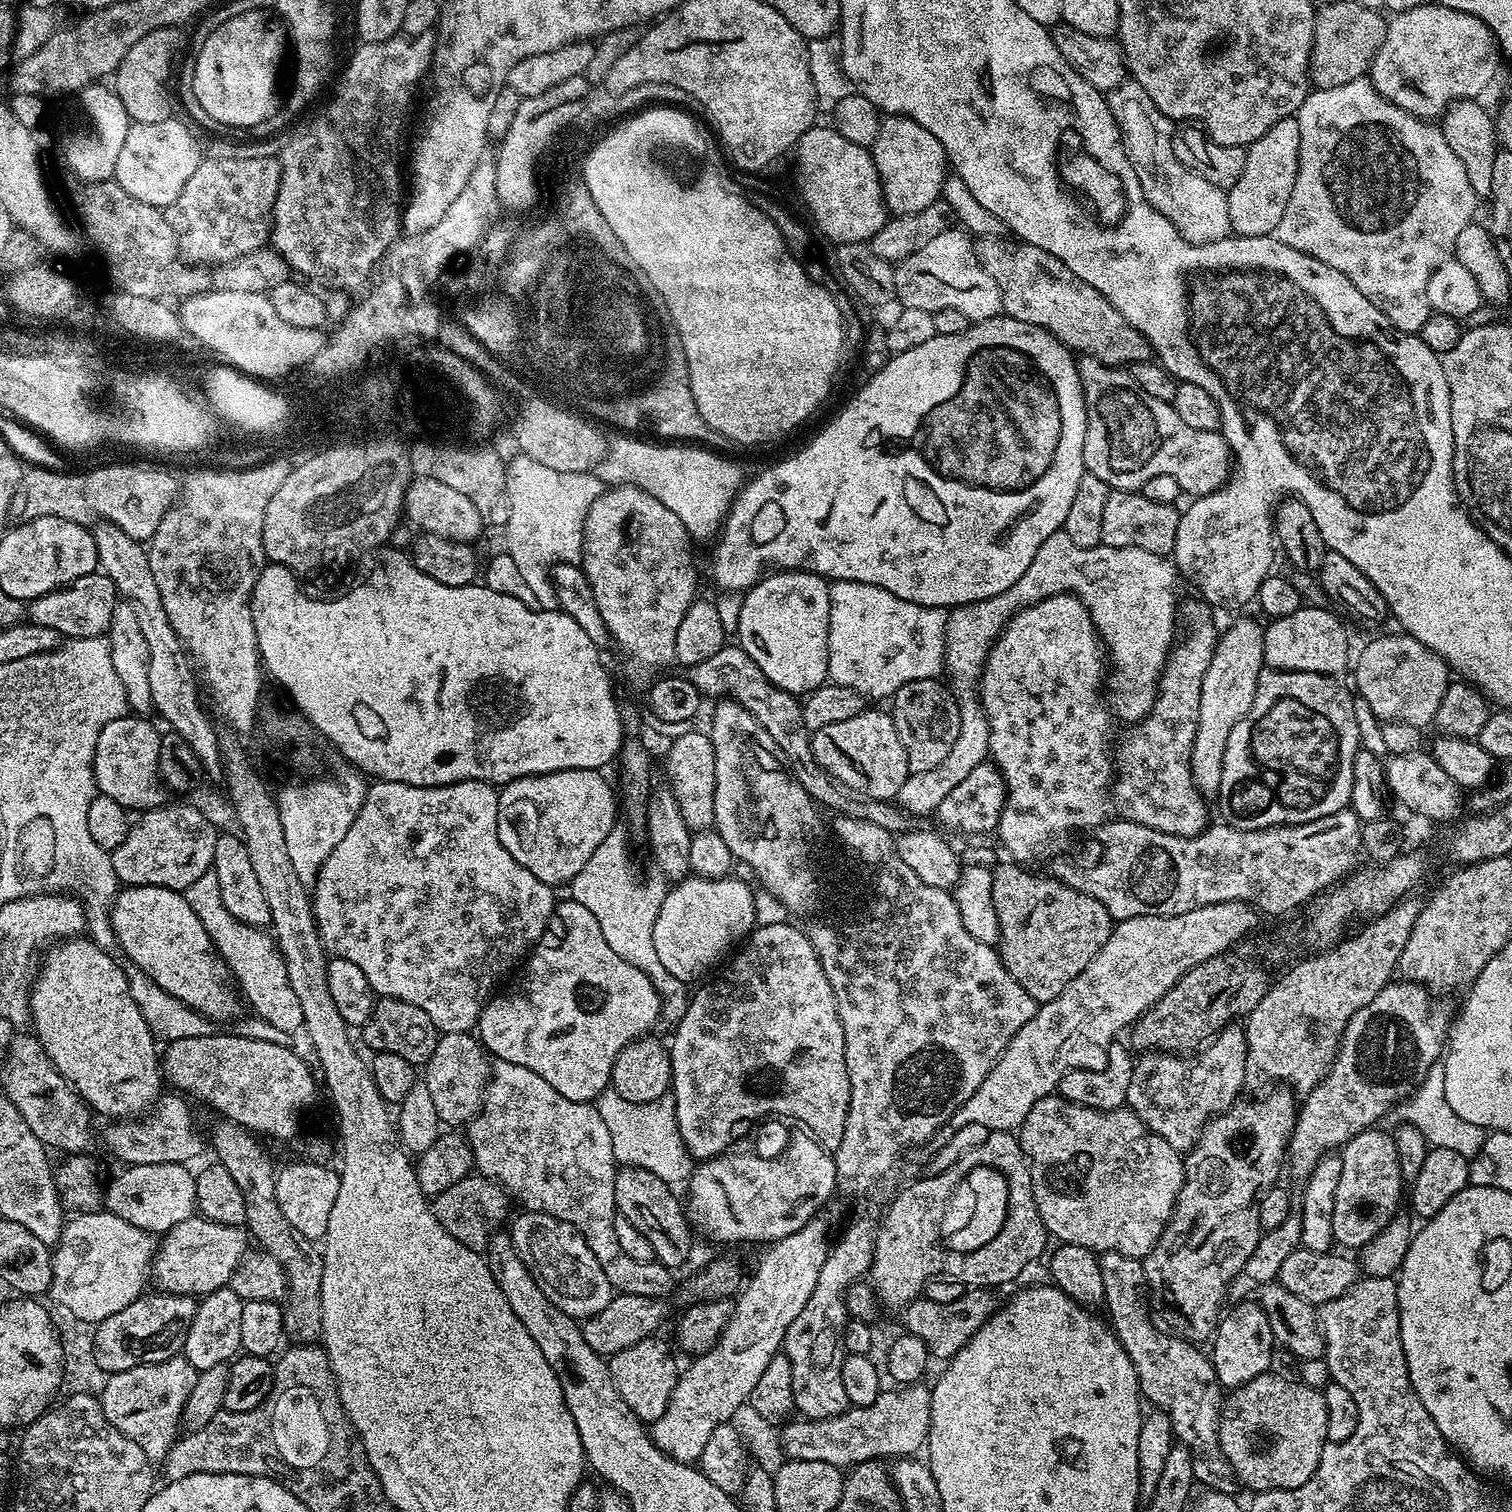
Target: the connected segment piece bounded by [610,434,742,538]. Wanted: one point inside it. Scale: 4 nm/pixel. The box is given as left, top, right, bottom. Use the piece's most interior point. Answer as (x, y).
(699, 484)

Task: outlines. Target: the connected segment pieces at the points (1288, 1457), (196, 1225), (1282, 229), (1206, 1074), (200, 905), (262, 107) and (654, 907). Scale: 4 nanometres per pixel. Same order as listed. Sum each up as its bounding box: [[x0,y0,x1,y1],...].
[[1220,1374,1329,1493],[159,1214,250,1297],[1274,78,1478,334],[1126,1022,1250,1154],[184,873,303,1032],[194,8,286,130],[570,827,690,1026]]

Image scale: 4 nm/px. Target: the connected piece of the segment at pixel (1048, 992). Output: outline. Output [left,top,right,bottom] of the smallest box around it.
[992,862,1114,1005]

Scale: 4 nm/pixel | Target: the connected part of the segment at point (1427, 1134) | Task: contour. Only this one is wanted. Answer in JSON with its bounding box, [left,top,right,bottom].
[1376,1060,1488,1160]

